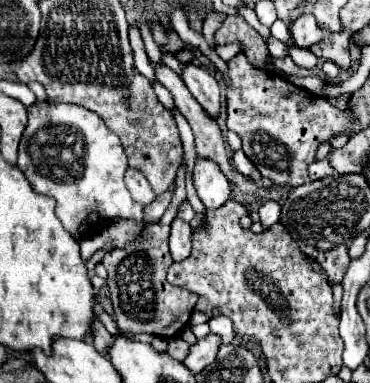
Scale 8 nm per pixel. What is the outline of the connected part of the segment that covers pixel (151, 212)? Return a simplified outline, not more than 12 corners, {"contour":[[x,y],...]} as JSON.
{"contour":[[172,192],[160,194],[152,204],[144,208],[146,220],[162,218]]}

